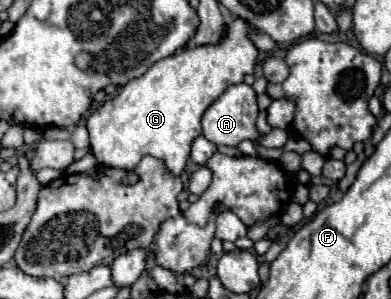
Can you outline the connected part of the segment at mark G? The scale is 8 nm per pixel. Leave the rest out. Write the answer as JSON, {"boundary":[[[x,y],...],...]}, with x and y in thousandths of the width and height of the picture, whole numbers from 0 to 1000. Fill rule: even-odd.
{"boundary":[[[593,60],[593,74],[578,87],[578,127],[558,154],[491,154],[465,161],[445,187],[430,187],[409,207],[399,207],[373,247],[332,268],[322,288],[312,288],[307,314],[271,334],[246,375],[225,395],[225,441],[230,441],[230,482],[235,515],[246,522],[251,548],[302,562],[302,569],[343,569],[348,548],[368,522],[394,522],[419,542],[419,555],[445,582],[460,589],[481,528],[486,528],[486,488],[501,455],[517,448],[512,395],[527,375],[527,361],[593,281],[614,281],[629,247],[650,241],[660,167],[634,127],[639,87],[614,67]]]}

